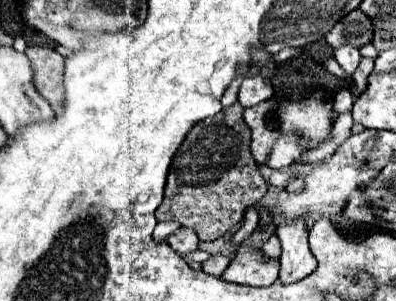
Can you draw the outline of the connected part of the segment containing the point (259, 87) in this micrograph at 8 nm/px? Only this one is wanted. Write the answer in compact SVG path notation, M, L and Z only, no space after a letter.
M246 77L246 81L242 81L242 85L240 85L240 99L238 101L244 107L252 107L252 105L268 99L272 93L274 93L274 89L266 79Z

